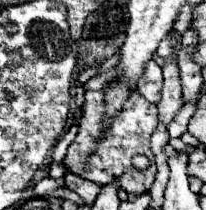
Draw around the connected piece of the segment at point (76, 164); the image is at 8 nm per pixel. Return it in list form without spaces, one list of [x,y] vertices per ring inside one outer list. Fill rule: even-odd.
[[[87,91],[85,93],[85,113],[79,125],[79,133],[75,141],[67,149],[65,165],[79,177],[95,181],[99,185],[107,185],[113,179],[121,179],[121,187],[125,187],[127,193],[143,193],[151,187],[155,179],[155,159],[149,147],[149,139],[157,127],[157,105],[149,103],[145,97],[141,97],[137,91],[127,99],[121,113],[111,123],[109,133],[101,133],[101,117],[103,117],[103,91]],[[135,155],[145,155],[149,159],[149,167],[139,171],[133,167],[131,159]]]

